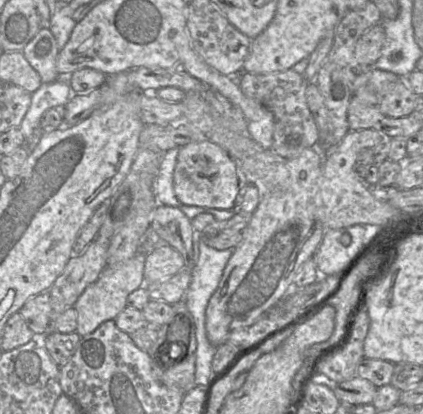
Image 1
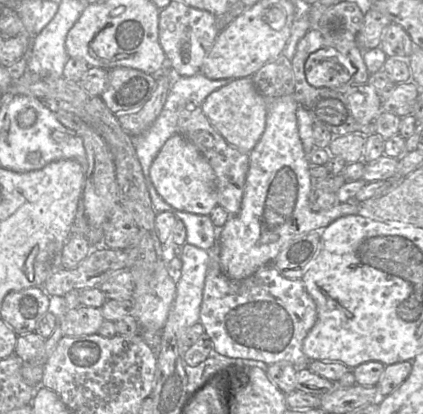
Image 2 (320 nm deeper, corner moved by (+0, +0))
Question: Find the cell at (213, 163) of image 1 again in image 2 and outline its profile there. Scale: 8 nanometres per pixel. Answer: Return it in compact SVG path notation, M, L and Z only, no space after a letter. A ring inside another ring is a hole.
M181 134L172 135L153 160L149 175L161 198L176 210L209 215L218 206L216 175L197 147Z

